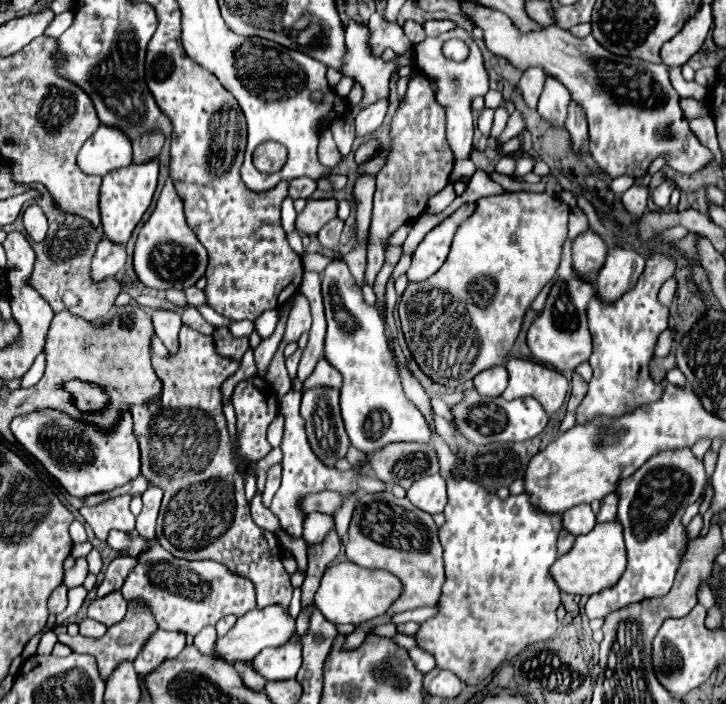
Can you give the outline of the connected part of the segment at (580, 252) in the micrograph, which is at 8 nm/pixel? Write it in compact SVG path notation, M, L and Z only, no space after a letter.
M585 231L573 239L573 269L579 275L593 277L605 263L607 245L595 231Z

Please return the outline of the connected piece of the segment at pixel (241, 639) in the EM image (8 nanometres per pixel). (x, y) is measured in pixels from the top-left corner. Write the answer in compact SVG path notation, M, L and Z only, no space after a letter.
M271 605L265 609L255 609L255 611L249 611L247 615L243 615L241 619L237 619L235 627L227 635L217 639L217 649L213 651L213 657L223 659L229 665L235 665L239 661L249 663L261 649L285 645L291 639L293 631L295 631L295 619L289 617L289 613L283 607Z

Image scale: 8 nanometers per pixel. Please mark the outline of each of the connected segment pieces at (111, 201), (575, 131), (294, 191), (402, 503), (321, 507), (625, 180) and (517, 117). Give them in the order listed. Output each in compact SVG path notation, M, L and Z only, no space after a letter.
M153 159L143 165L129 165L117 169L103 177L103 185L99 193L99 211L101 211L101 229L109 241L127 243L133 229L141 221L143 213L151 205L157 187L157 171L159 171L159 161Z
M571 101L571 105L569 105L569 113L567 113L565 127L571 133L573 149L575 151L581 151L581 141L587 137L587 119L585 119L585 111L575 101Z
M297 177L293 181L289 181L289 193L293 199L309 199L313 195L313 191L317 189L317 181L309 179L309 177Z
M391 491L361 495L353 511L345 549L351 563L367 569L385 569L393 573L403 585L401 597L393 601L387 613L373 619L375 625L389 623L389 619L401 611L437 605L441 587L445 583L443 549L437 539L437 525L429 513L421 513L421 509L413 507L409 499L397 499Z
M321 491L321 493L313 493L313 495L305 495L303 499L299 499L299 509L303 513L311 513L311 511L321 511L321 513L333 513L343 501L343 495L337 491Z
M622 175L614 178L609 184L609 190L615 194L622 195L634 184L634 178L629 175Z
M515 111L511 117L509 117L509 121L507 121L507 127L503 129L503 133L497 137L497 143L499 145L503 145L503 143L507 143L509 139L513 139L513 137L519 137L523 131L525 131L525 119L523 119L523 115L519 113L519 111Z

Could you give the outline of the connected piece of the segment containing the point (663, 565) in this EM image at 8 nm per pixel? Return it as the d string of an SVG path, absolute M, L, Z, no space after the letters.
M675 449L669 453L657 453L657 457L651 457L649 461L645 461L645 465L641 465L641 469L637 469L637 473L633 473L633 477L627 477L625 481L619 483L619 487L615 491L619 495L617 521L623 525L623 537L625 537L625 547L627 547L627 569L621 575L621 579L617 581L617 585L603 589L601 593L595 593L587 599L585 613L589 619L607 617L609 613L613 613L625 605L631 605L631 603L637 603L643 599L663 597L669 593L673 579L675 579L677 565L679 565L679 555L687 547L687 535L685 535L685 527L681 525L681 517L683 517L687 505L695 503L699 499L699 495L703 495L705 477L707 475L705 475L703 461L697 459L691 449Z

